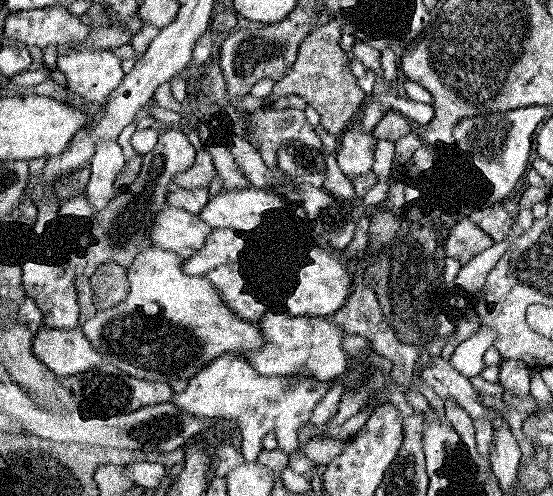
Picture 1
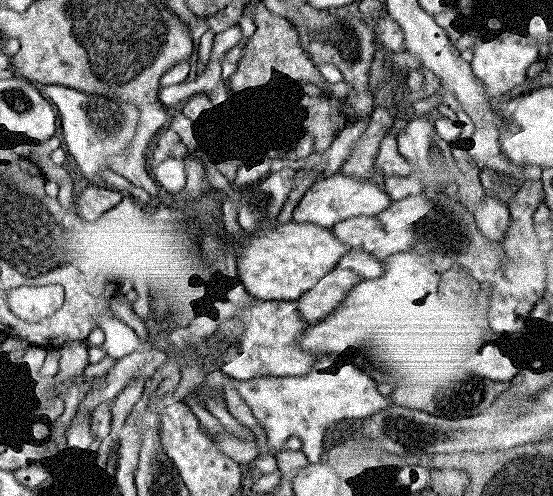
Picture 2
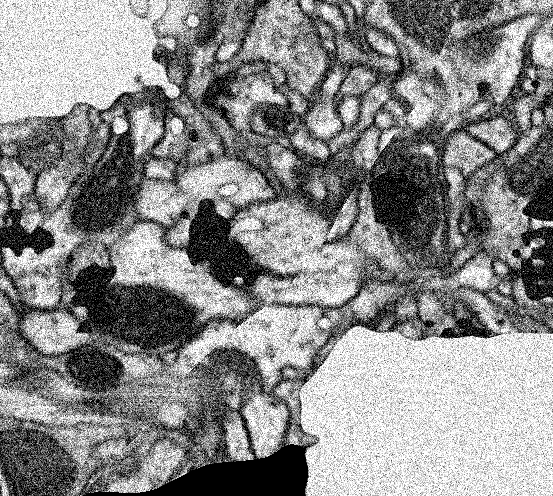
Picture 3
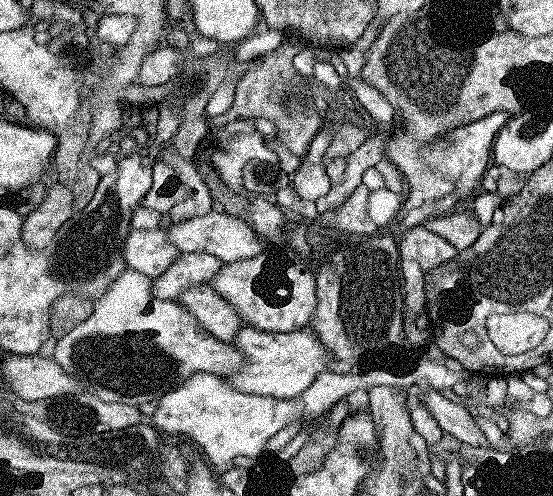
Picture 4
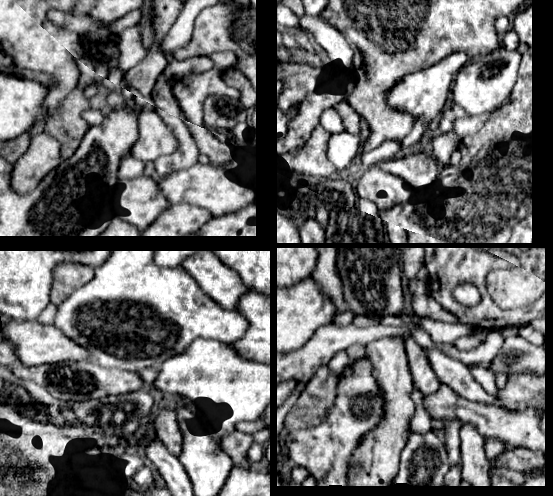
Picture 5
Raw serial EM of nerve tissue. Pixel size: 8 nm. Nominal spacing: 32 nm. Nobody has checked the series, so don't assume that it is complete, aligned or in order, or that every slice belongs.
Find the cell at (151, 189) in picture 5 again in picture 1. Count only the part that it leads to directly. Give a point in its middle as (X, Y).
(174, 231)

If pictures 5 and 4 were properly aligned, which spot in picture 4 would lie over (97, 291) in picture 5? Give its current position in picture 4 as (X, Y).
(98, 326)

